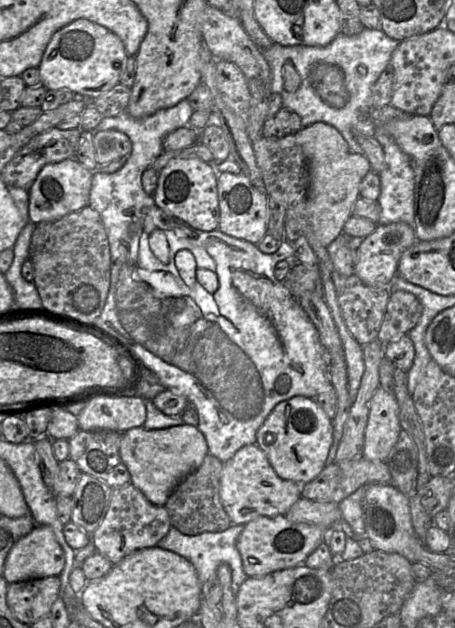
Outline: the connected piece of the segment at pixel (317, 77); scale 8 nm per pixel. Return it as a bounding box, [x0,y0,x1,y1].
[310,62,350,108]

